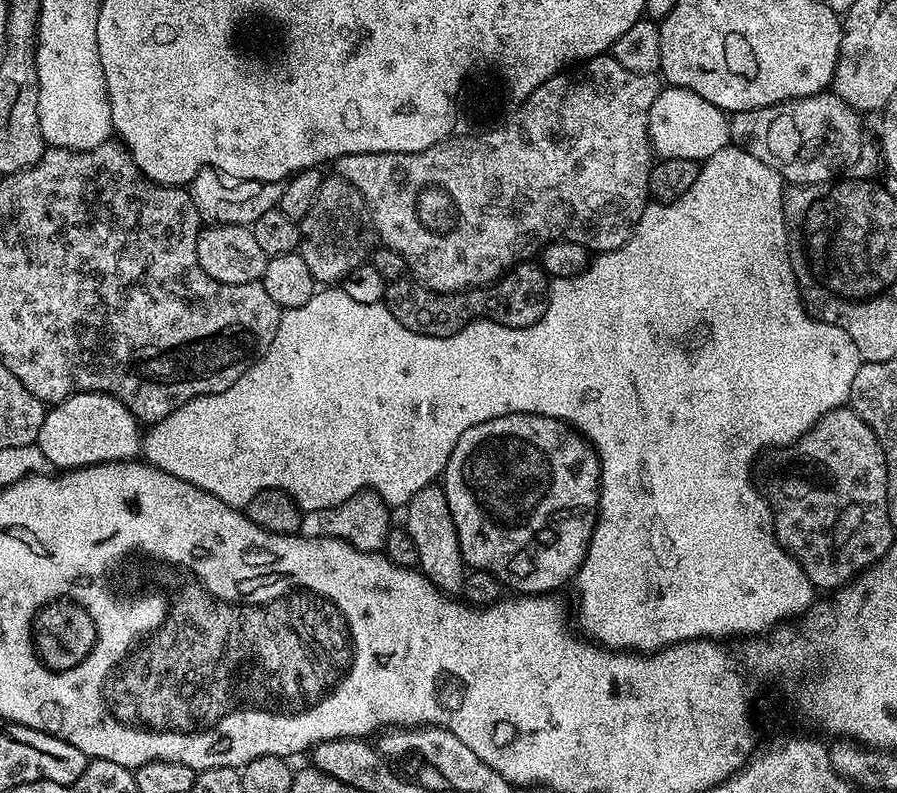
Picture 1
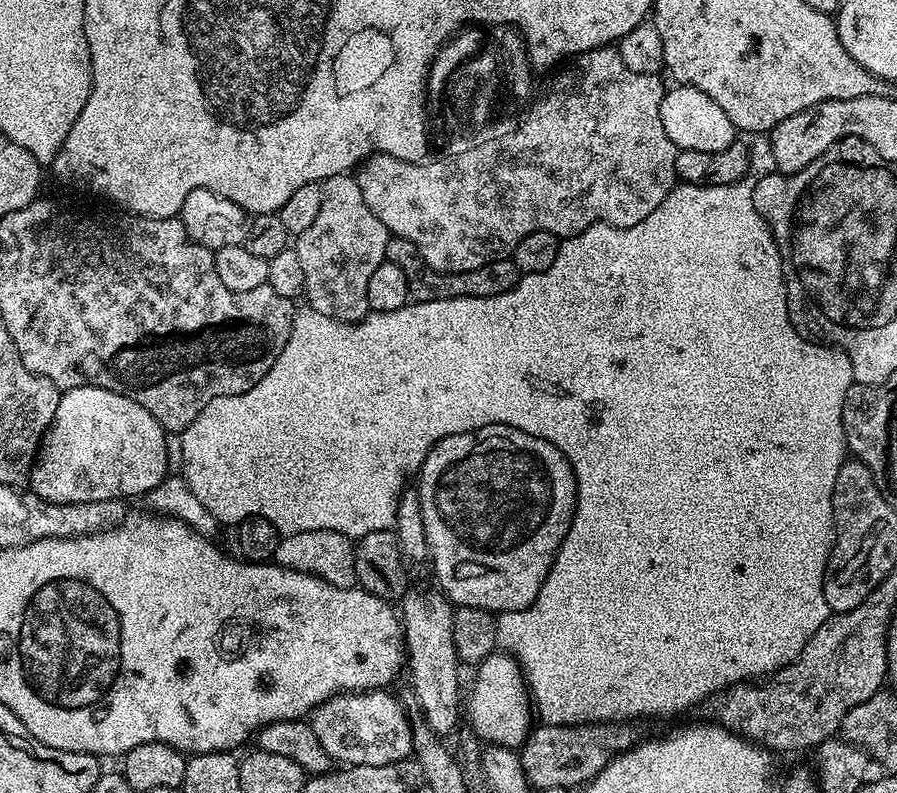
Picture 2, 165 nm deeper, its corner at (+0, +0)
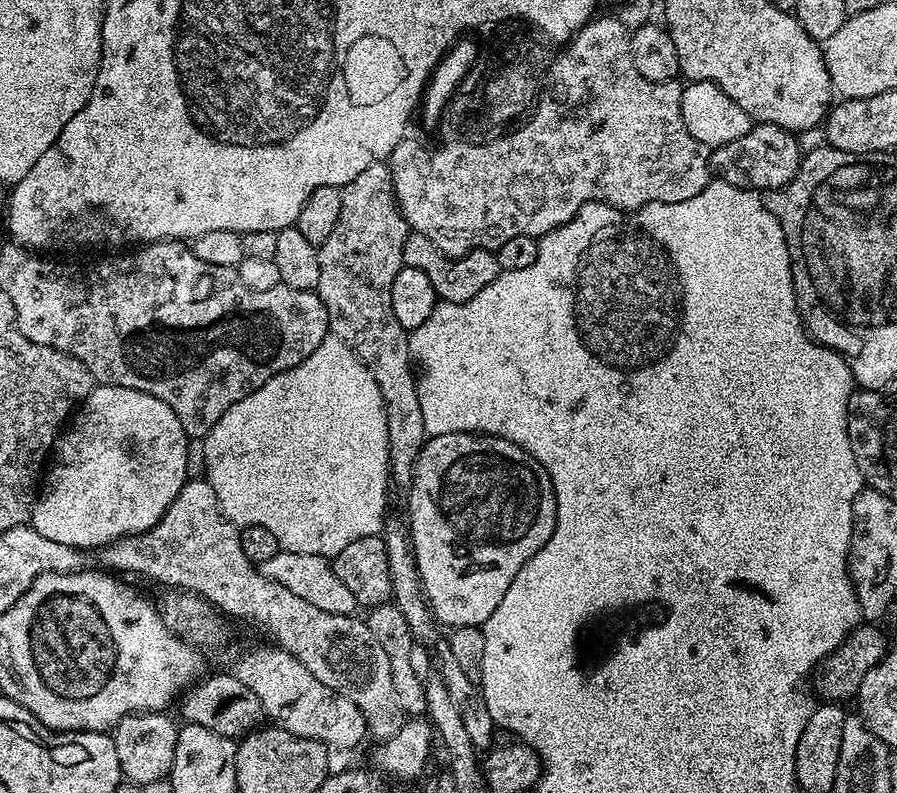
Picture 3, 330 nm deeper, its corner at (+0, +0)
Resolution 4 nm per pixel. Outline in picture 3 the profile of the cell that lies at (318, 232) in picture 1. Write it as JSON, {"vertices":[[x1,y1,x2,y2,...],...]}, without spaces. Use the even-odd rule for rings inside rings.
{"vertices":[[381,162,374,166,366,166,366,170,362,170,362,174,358,174,358,178,354,178,348,184,345,184,340,188,340,193,342,194,342,211,338,213,338,222,334,225,334,230,330,233,330,238,326,238,326,242,319,245,318,248,318,270,320,273,318,274,318,286,314,291,316,295,320,297,321,302,324,303,326,310,328,311,328,327,331,335,337,336,342,342,346,342,346,346,353,348,356,352,356,357,371,370,372,376,376,380,376,385,380,391,380,403,384,415,382,428,386,433,390,476,395,483,397,480,397,482,401,484,401,489,407,490,412,487,412,475,416,473,416,463,420,457,420,451,424,448,426,433,424,430,424,423,422,422,422,406,420,405,418,380,414,375,413,365,410,363,408,336,406,335,406,329,404,329,394,318,394,310,390,306,390,286,394,282,398,270,404,267,402,246,406,242,410,229,407,222,404,221,404,216,400,212,400,205,396,203,396,192,392,188,392,170,387,163]]}

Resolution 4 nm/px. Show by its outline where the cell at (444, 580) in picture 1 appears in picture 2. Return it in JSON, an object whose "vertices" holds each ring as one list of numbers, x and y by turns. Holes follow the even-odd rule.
{"vertices":[[440,590,425,596,409,595,403,601,402,627,406,645,406,672,412,675,412,692,420,703,422,719,437,738,448,738,457,731,456,723,462,720,462,696,460,680,456,677,458,661,456,647,452,641,452,614,454,605]]}

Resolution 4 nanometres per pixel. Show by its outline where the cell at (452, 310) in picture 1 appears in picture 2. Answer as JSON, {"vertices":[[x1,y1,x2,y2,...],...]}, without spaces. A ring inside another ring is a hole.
{"vertices":[[392,236,386,246,386,257,391,263,397,264,406,274,409,293,416,300,445,300,446,298,462,298,463,296,503,296,510,289,516,287,520,281,521,271,510,258,492,260,488,264,478,266,469,272,435,272,425,264,420,253,417,252,414,242,401,236]]}

